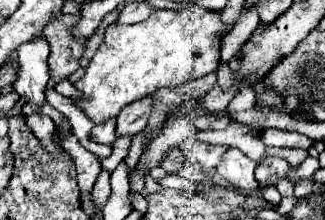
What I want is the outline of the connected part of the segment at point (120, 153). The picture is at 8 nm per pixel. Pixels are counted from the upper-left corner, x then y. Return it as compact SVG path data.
M123 136L123 138L117 138L111 146L113 146L113 154L109 156L109 158L105 158L105 160L101 160L101 164L103 164L103 168L107 170L107 172L113 172L123 160L125 160L125 156L127 156L127 152L129 152L129 146L131 146L131 140L133 140L133 136Z

